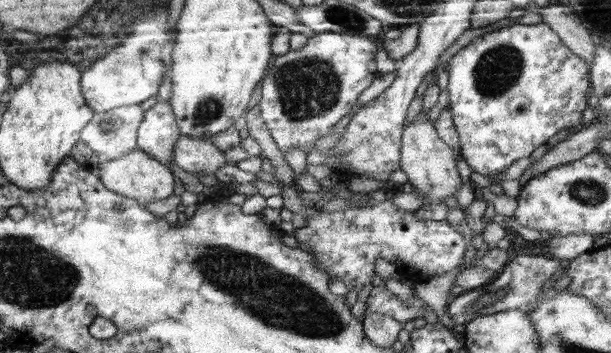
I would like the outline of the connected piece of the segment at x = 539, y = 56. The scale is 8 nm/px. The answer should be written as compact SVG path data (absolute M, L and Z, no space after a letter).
M513 23L505 28L488 32L482 36L472 40L466 47L459 50L448 61L448 86L450 92L450 110L452 112L452 123L458 132L461 156L467 161L467 164L474 170L484 176L496 175L506 171L512 164L528 158L534 150L538 150L540 146L548 144L550 138L554 138L562 129L570 128L571 126L582 125L584 118L584 110L588 107L593 107L589 102L589 91L592 87L591 82L591 64L585 61L580 55L576 55L571 47L564 43L560 35L556 33L548 24L539 23L534 26L526 26L526 24Z

